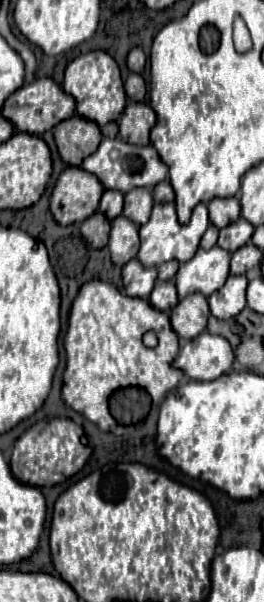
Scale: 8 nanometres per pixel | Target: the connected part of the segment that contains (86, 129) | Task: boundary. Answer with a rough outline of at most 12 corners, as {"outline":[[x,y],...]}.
{"outline":[[74,115],[54,127],[64,163],[80,167],[98,149],[94,121]]}

